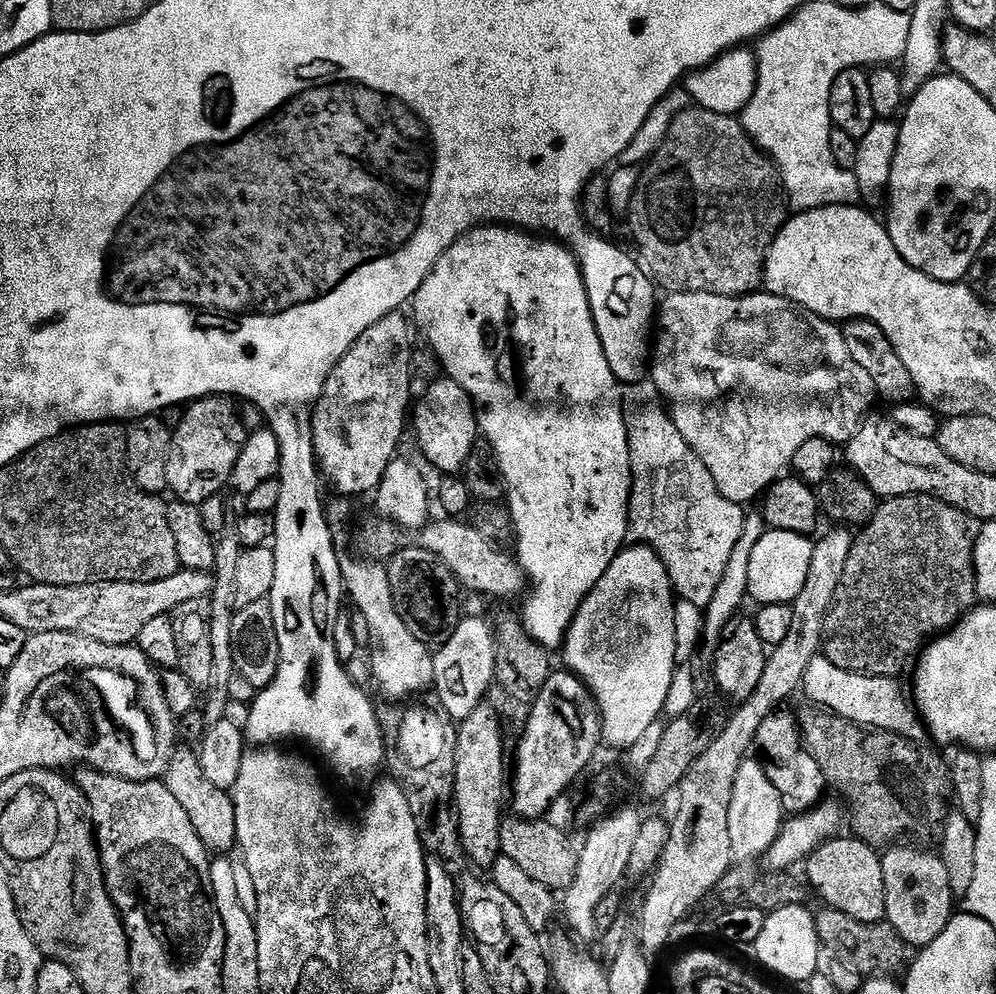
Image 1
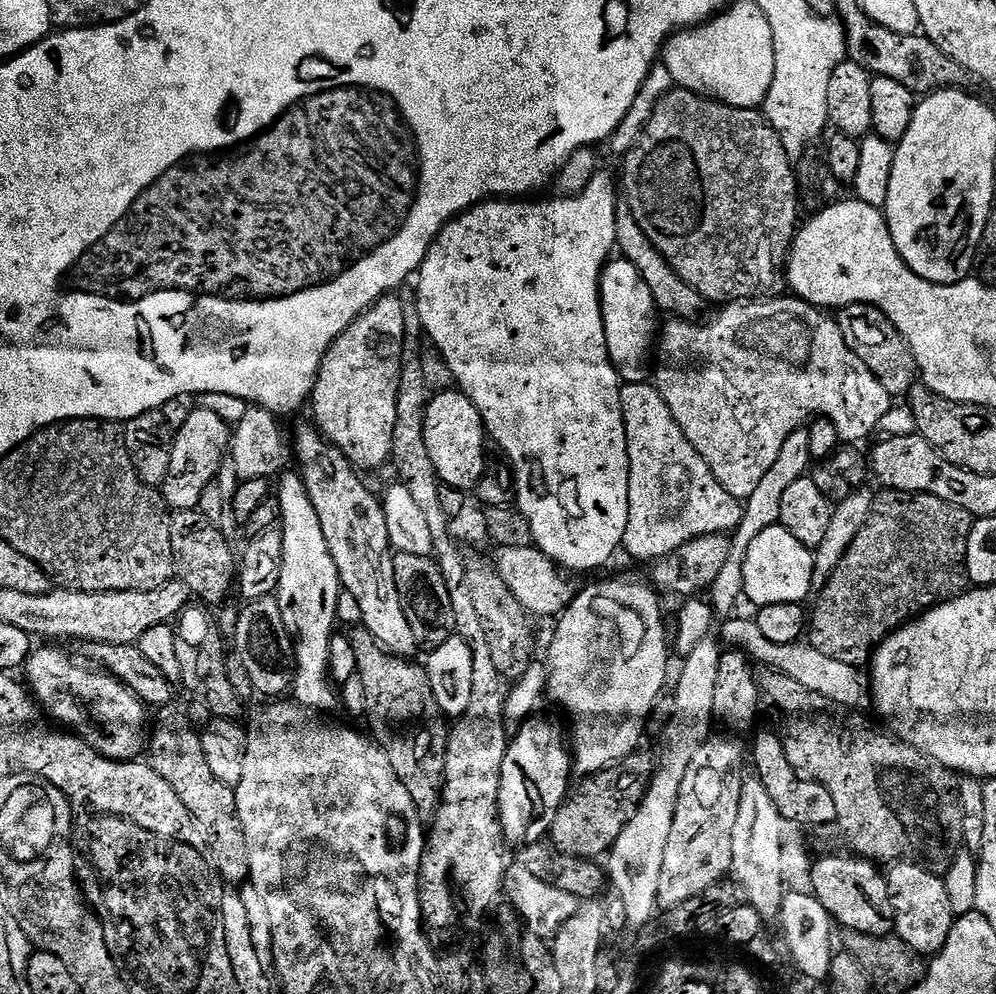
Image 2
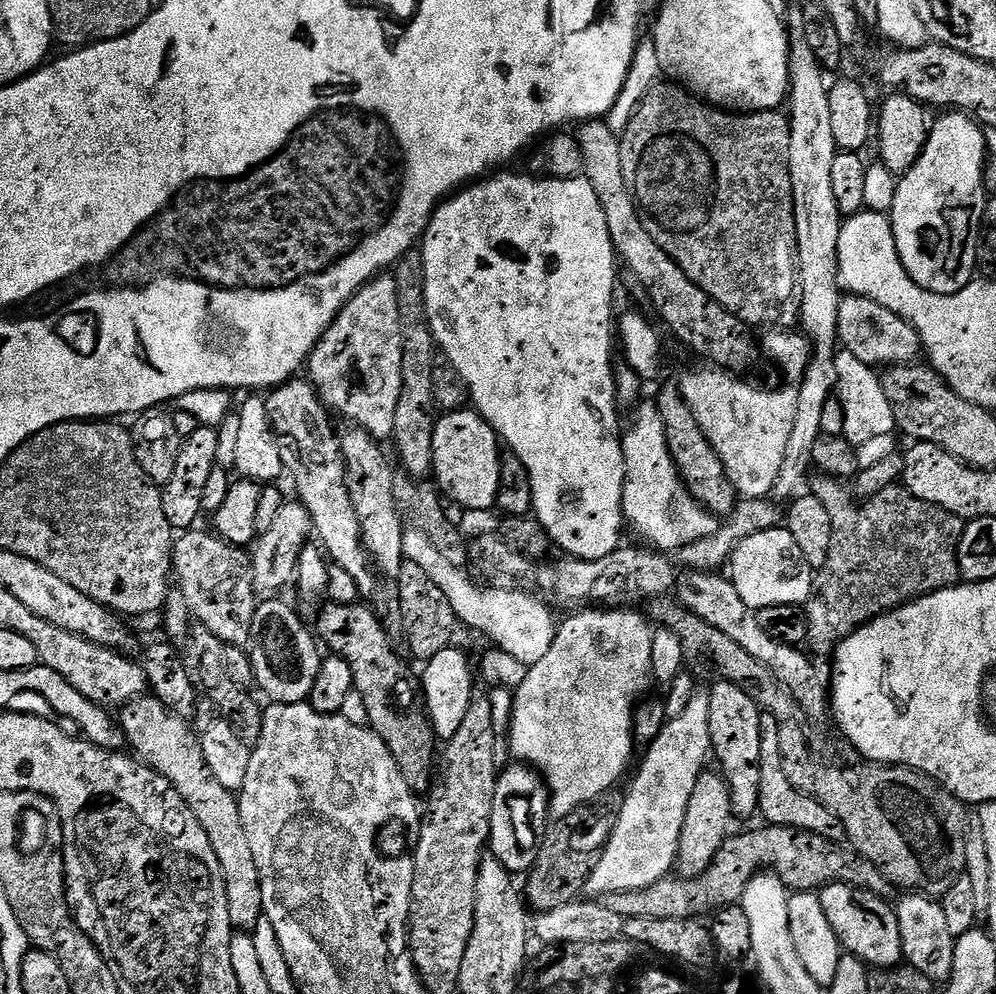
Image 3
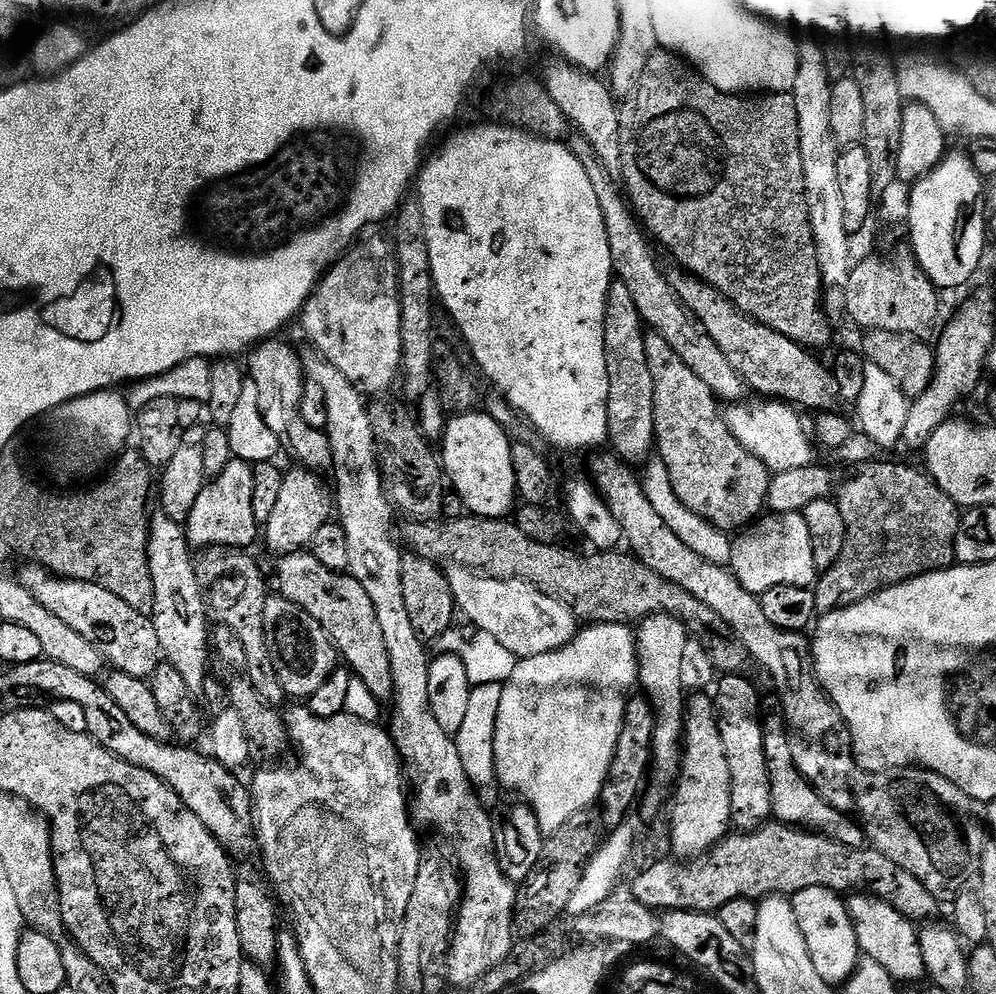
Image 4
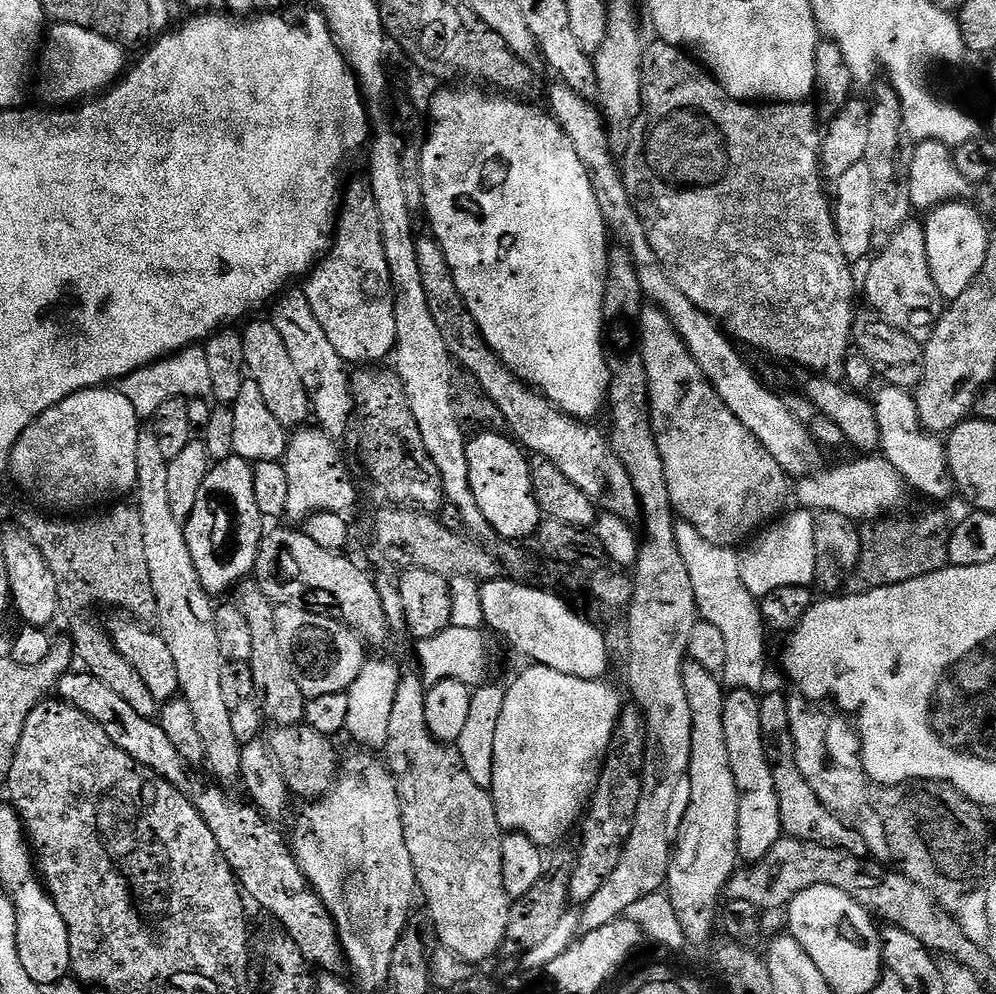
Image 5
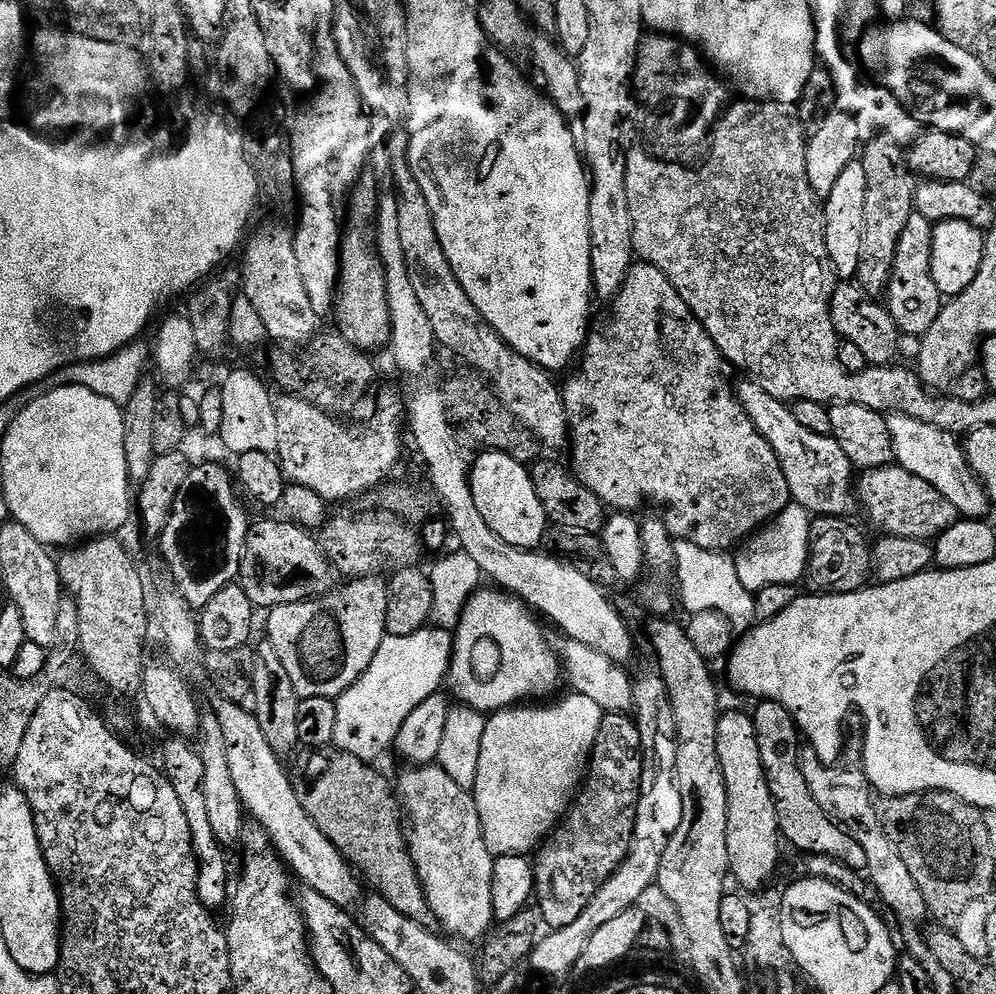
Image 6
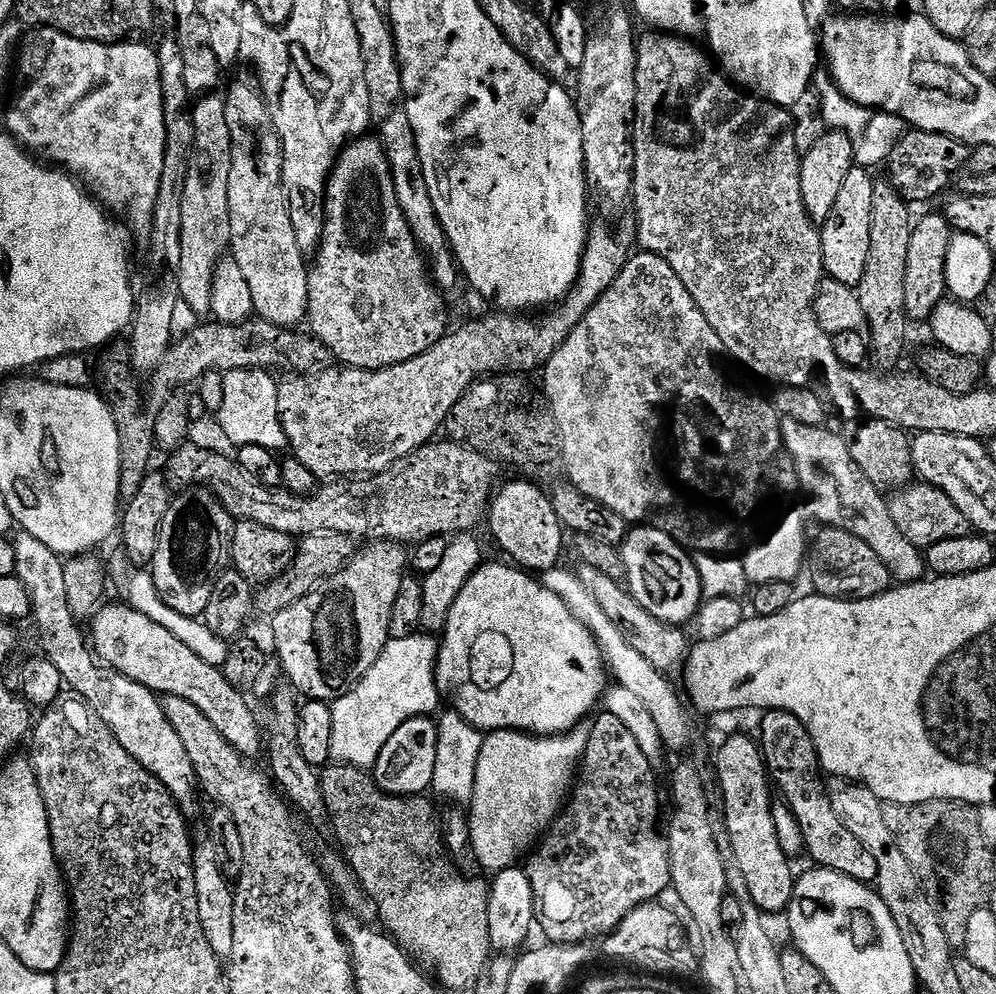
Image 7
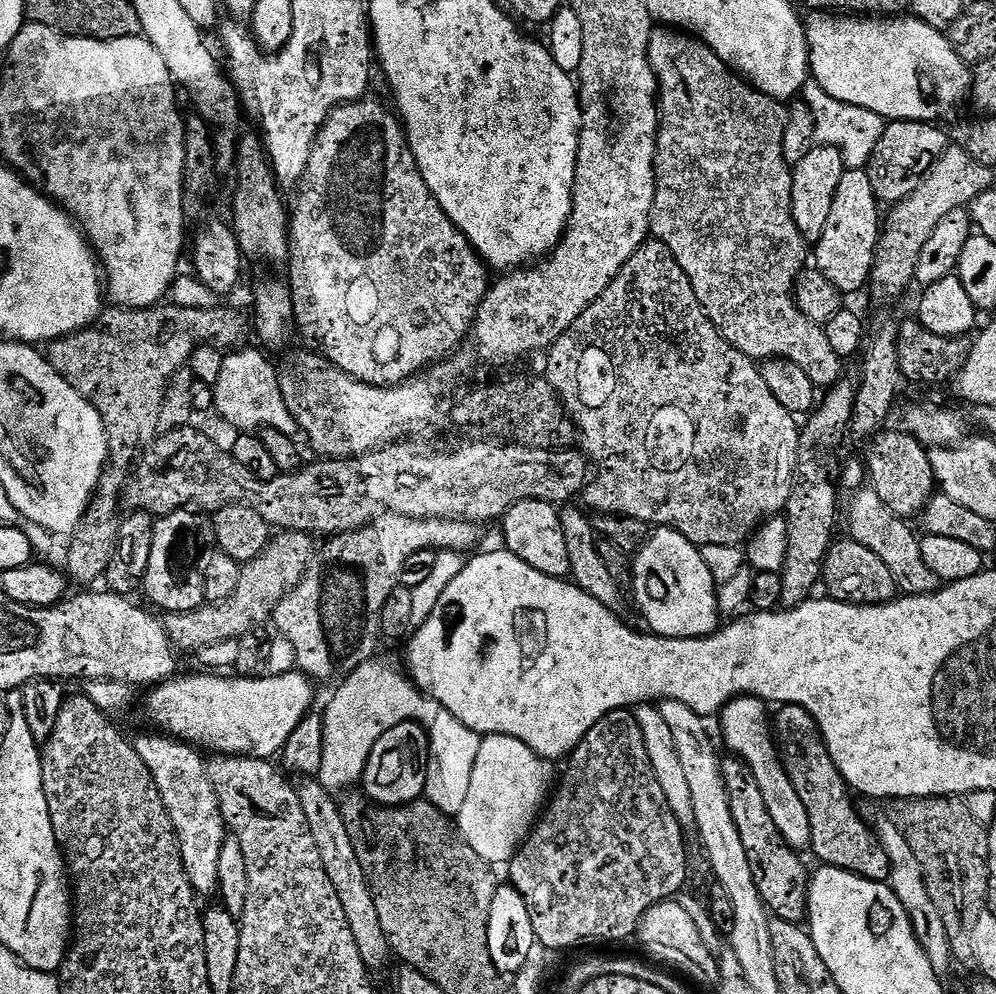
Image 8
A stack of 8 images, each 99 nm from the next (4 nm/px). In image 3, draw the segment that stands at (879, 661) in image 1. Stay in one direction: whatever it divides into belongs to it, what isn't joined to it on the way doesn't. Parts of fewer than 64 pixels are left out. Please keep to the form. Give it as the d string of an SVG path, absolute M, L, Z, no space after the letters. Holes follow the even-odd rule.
M825 474L813 475L810 480L811 495L816 496L826 506L826 514L830 514L832 523L830 554L815 573L812 595L808 597L806 605L806 644L817 657L831 657L835 653L836 645L842 643L851 632L856 632L863 624L867 624L870 617L882 616L885 612L899 608L902 602L915 597L919 592L927 594L942 588L951 588L962 580L958 546L964 533L965 521L959 516L918 498L903 486L887 488L867 497L863 502L857 502L853 493L849 489L848 493L840 484L843 483L837 477Z

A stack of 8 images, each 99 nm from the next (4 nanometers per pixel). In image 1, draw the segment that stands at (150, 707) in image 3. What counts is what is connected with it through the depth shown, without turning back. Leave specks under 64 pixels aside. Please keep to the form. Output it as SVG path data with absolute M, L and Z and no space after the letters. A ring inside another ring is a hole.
M177 749L165 770L162 783L168 787L170 794L178 798L182 810L190 818L190 826L198 834L205 848L212 854L228 854L231 848L237 847L236 843L236 815L234 802L227 791L220 791L210 784L201 768L199 755L193 751Z

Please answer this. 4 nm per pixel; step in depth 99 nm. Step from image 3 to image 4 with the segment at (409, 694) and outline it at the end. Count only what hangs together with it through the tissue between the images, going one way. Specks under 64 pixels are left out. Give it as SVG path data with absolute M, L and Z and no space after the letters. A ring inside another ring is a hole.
M304 554L281 559L284 560L280 564L281 594L294 607L301 608L313 620L311 623L331 640L339 659L347 665L351 675L364 683L370 694L374 694L376 700L391 701L395 693L394 674L390 674L390 654L386 654L382 626L378 626L378 614L374 614L374 602L370 602L370 594L362 590L351 574L329 572L316 561L315 556L300 555Z

